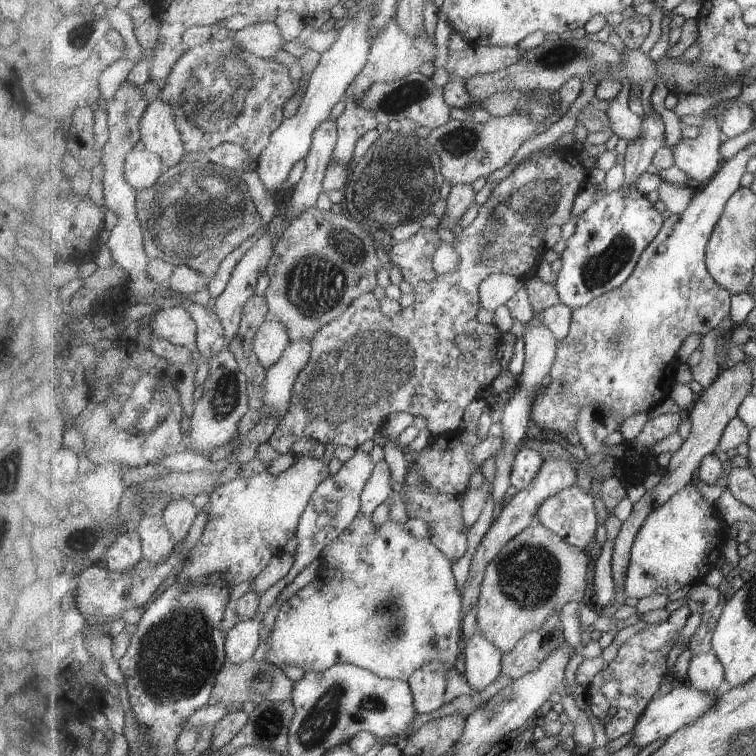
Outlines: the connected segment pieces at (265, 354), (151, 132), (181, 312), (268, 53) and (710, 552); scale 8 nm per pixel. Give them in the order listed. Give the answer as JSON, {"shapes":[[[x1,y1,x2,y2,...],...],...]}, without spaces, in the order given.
{"shapes":[[[265,321,254,338,254,351,260,363,269,370,281,360,292,343,286,325,277,321]],[[158,98,147,107,140,131,145,150,160,156,165,170,187,158,174,108,164,100]],[[181,306,159,310,151,317,149,325,152,332,159,338,189,350,198,348,197,323,187,310]],[[272,20,246,26,231,38,238,40,245,50,264,59,277,56,277,51,283,48,286,41,277,23]],[[693,482,673,495,672,499,652,513,646,524,641,527,632,546,630,565,624,584,626,597,635,597,642,603,645,598,653,595,671,596,681,588,690,588,703,582,705,576,715,568,717,560,723,558,721,549,727,539,726,522,719,513,717,505,711,506,707,500,703,500,696,487]]]}

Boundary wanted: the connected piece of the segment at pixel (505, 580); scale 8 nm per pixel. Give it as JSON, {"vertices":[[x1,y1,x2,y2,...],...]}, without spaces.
{"vertices":[[537,522,536,524,531,525,529,528,526,528,519,536,516,536,509,544,505,545,505,548,491,561,491,564,487,567,486,575,484,581,482,582,482,589,480,592,480,601,478,604,478,628,479,630,491,641,497,648,500,648,503,654,511,652,520,642,521,639,524,639,530,632,541,630,542,626,545,624,545,621,555,613,561,612,565,604,573,602,575,600,577,603,581,602,587,594,587,574,589,574,589,556,585,554,583,549,574,547,570,545,564,537,559,536,556,532,549,530,543,523]]}

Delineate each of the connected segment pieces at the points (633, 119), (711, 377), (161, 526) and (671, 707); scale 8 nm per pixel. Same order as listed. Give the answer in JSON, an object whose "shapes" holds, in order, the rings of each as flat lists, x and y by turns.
{"shapes":[[[623,85,617,96,609,101,609,108,606,111,609,115,612,132,618,134,627,143,637,140,643,134,643,117,637,116,629,108,631,89]],[[728,317,721,322,719,328,702,337,702,346,700,348,702,352,701,362,691,367,691,372,693,380,702,384,706,389,714,383,714,380,717,380,723,367,719,366,720,362,717,362,717,338,724,336,728,339,733,328,735,328,733,321]],[[143,516,137,528,141,535,143,556,153,563,164,563,175,552,175,542,164,517]],[[675,683,674,688,666,695,656,698,648,704,644,714,641,715,639,722,633,729,630,745,643,750,649,744,653,744,655,740,668,739,680,728,697,722,701,716,716,705,717,699,719,699,719,696,694,689,689,683]]]}

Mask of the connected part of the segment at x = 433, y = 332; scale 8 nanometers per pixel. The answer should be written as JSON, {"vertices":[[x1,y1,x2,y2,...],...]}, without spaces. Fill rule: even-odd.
{"vertices":[[561,147,545,154,539,150,534,158,531,156,521,162,497,185,491,198,480,206,473,222,453,242,462,258,457,272,440,275,434,269,432,258,442,244,436,228,421,227,411,238,392,246,387,255,390,262,400,268,403,279,412,285,414,304,402,308,394,317,388,317,382,312,380,302,375,300,375,294,365,293,354,300,339,318,332,320,315,335,311,342,311,360,296,380,290,407,268,440,272,448,281,454,289,453,298,440,310,438,325,444,349,446,357,451,363,442,375,438,375,434,383,429,391,412,408,412,414,417,425,417,427,428,435,436,453,432,462,426,467,406,479,398,479,392,490,387,504,371,496,357,504,332,494,322,483,324,477,320,482,307,481,283,493,273,507,273,527,280,529,276,535,276,537,268,541,268,541,260,545,260,543,256,547,249,543,236,551,225,567,224,571,220,575,198,587,182,587,169,572,158,577,150],[459,335,477,337,481,341,478,352,463,352,456,343]]}

